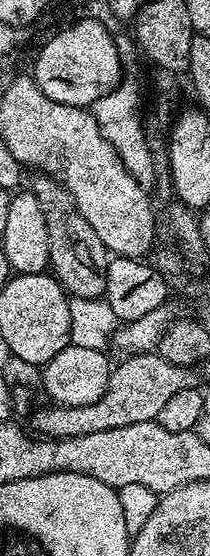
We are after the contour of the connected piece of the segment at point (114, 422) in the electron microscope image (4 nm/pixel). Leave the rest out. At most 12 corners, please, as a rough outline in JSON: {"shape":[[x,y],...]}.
{"shape":[[158,351],[111,368],[97,402],[43,408],[43,438],[97,434],[156,419],[192,369]]}

